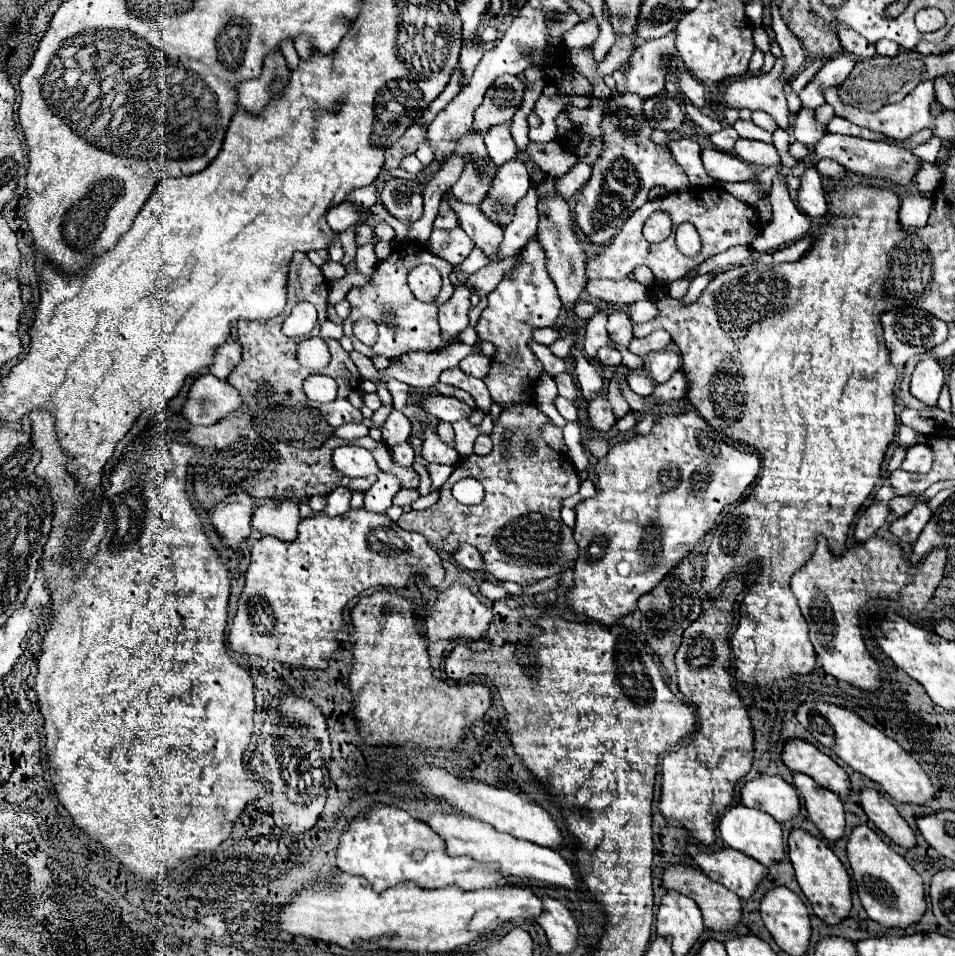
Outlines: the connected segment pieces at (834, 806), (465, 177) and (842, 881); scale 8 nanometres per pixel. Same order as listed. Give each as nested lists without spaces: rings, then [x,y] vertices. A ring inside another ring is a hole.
[[[792,772],[794,784],[800,790],[810,820],[822,830],[828,840],[838,840],[844,834],[844,806],[836,792],[816,784],[814,778]]]
[[[468,132],[462,140],[454,140],[454,146],[452,156],[462,156],[466,160],[466,168],[452,186],[452,194],[462,202],[480,204],[486,198],[486,192],[490,192],[490,184],[494,182],[498,168],[490,164],[480,132]]]
[[[794,828],[790,832],[788,848],[790,848],[790,860],[796,870],[796,880],[806,898],[810,900],[814,914],[828,924],[838,924],[840,920],[844,920],[850,914],[852,896],[850,896],[850,876],[840,858],[826,846],[824,840],[800,828]]]

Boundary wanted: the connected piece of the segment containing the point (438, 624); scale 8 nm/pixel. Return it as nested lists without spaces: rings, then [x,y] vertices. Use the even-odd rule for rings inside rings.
[[[416,576],[416,586],[420,588],[422,596],[428,600],[426,606],[426,636],[428,640],[444,640],[444,638],[472,638],[478,640],[486,634],[488,624],[492,622],[492,612],[486,604],[482,604],[468,586],[456,582],[448,586],[444,592],[430,588],[422,582],[422,576]]]

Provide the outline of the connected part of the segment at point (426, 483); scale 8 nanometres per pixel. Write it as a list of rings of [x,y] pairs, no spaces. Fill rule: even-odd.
[[[414,462],[412,466],[420,476],[420,484],[417,489],[419,494],[421,496],[425,496],[426,494],[429,494],[432,482],[430,481],[430,477],[426,468],[418,462]]]

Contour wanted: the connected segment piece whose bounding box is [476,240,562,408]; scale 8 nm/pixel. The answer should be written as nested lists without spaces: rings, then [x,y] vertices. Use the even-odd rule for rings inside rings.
[[[532,240],[520,252],[516,268],[508,270],[500,284],[488,294],[488,308],[480,314],[476,326],[480,340],[496,344],[496,358],[492,360],[492,368],[484,382],[492,394],[492,400],[502,404],[502,408],[506,408],[512,402],[530,400],[526,396],[528,392],[524,390],[524,386],[536,384],[538,374],[542,370],[542,362],[528,348],[528,342],[532,340],[532,330],[553,327],[561,309],[562,302],[554,288],[554,282],[546,272],[546,252],[538,244],[538,240]]]

